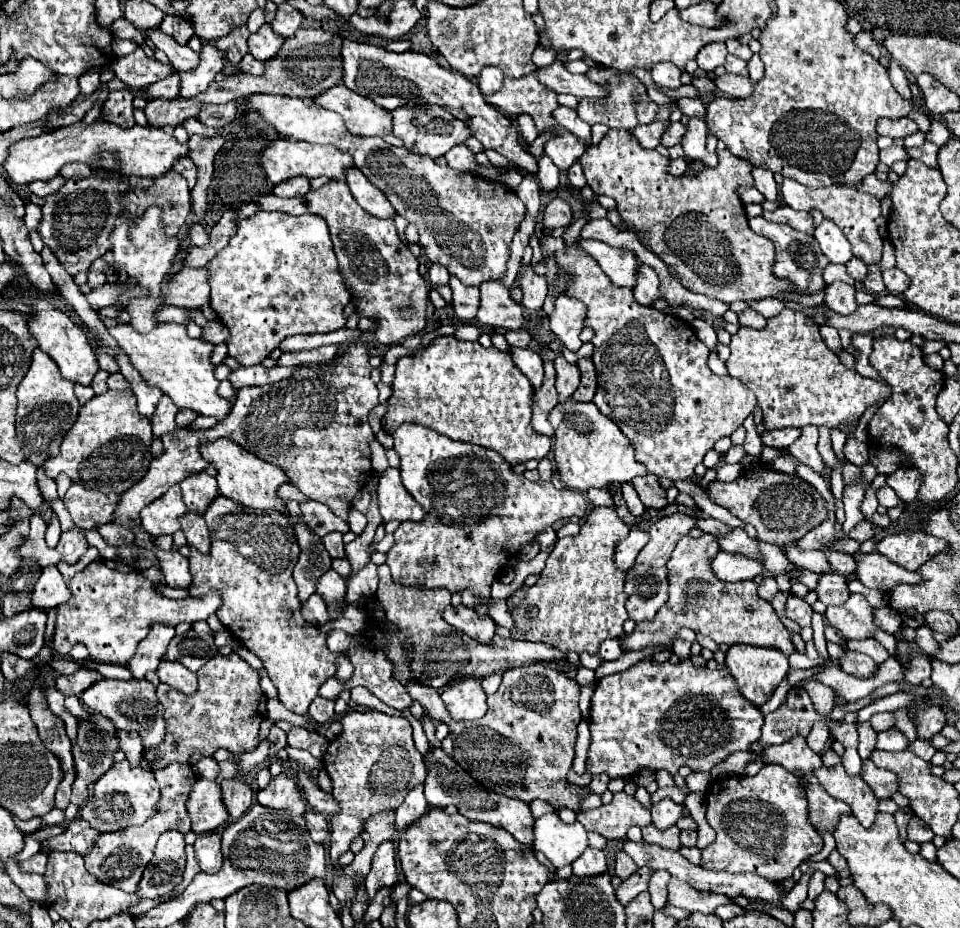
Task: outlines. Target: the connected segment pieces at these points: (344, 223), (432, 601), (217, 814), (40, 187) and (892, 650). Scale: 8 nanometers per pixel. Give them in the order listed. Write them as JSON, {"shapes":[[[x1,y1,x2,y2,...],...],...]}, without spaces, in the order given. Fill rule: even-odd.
{"shapes":[[[330,180,320,190,296,198,278,198,274,194,266,194,258,202,262,210,286,212,292,216,318,214,328,222,342,276,352,296,360,298,358,308,364,312,364,316,376,322,378,344,398,344,406,336,424,330,428,286,426,280,418,274,416,256,398,238,394,220,380,220,370,216,364,208,358,206,346,182]],[[386,564,378,566,380,572,380,584,376,590,376,598,382,602,384,612,386,612,386,622,394,624,398,632,388,632,382,628,382,632,390,640,390,654,388,660,396,664,394,676,406,684,410,676,416,676,420,682,432,686,432,688,444,688,456,680,462,678,476,678,482,680,498,670,510,670,514,666,530,666,536,662,548,662,548,664,564,664,564,670,576,670,566,658,566,654,558,652,556,648,550,648,550,644,542,642,526,642,526,640,504,640,500,636,494,636,492,644,480,644,466,636,464,632,458,632,456,628,450,628,446,620,442,620,442,612,450,602,450,592,446,588,436,588,436,590,422,590,422,588,408,588,402,584,396,584,390,578,390,570],[402,638,412,638,414,644,414,658,406,660,400,640]],[[200,778,194,782,186,808,192,820,192,830,196,834,212,832,230,820,220,786,212,780]],[[56,176,54,180,36,180,36,182,30,182,30,192,44,198,48,194,58,192,64,184,66,184,66,178,64,176]],[[878,630,878,632,874,634,873,638,880,642,884,648,886,648,890,656,896,655,896,640,894,635,889,634,883,630]]]}

